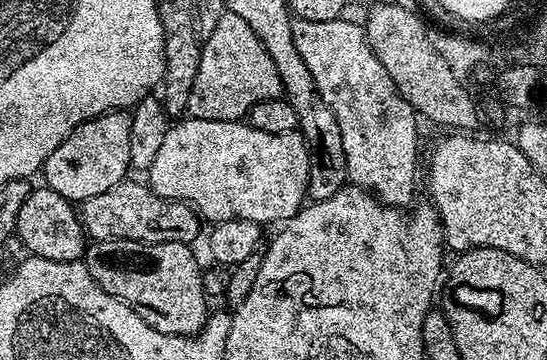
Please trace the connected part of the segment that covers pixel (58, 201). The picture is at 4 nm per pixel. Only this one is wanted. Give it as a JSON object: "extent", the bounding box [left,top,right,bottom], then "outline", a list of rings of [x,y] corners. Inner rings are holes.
{"extent":[16,187,88,261],"outline":[[[48,187],[41,188],[31,188],[28,199],[24,199],[24,207],[20,207],[20,219],[16,219],[17,240],[22,240],[27,254],[36,257],[53,261],[83,260],[88,238],[75,202]]]}

